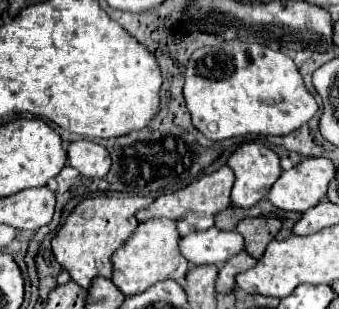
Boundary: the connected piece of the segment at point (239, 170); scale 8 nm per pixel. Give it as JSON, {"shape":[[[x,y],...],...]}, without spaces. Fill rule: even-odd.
{"shape":[[[258,141],[242,143],[230,155],[228,167],[236,177],[230,195],[236,207],[252,207],[264,199],[274,179],[278,179],[278,173],[282,173],[278,155]]]}

